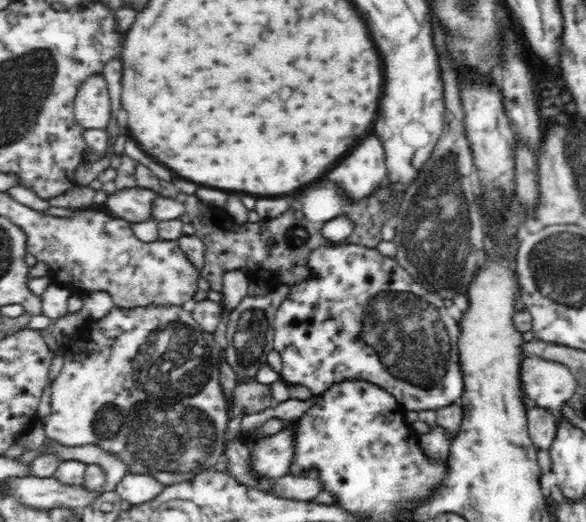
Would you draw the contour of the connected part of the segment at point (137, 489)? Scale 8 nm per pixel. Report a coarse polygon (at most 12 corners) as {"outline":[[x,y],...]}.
{"outline":[[128,472],[115,491],[140,505],[165,485],[151,475]]}

